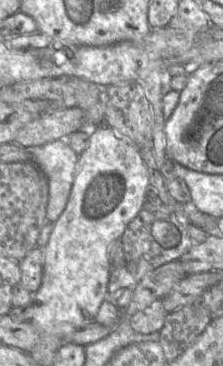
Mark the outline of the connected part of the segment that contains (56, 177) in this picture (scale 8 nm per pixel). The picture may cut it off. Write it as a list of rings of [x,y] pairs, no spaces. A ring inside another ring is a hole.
[[[55,140],[36,148],[25,149],[30,150],[30,161],[32,161],[47,177],[49,184],[49,199],[46,215],[48,222],[54,223],[63,213],[67,205],[80,155],[72,150],[67,140]]]

